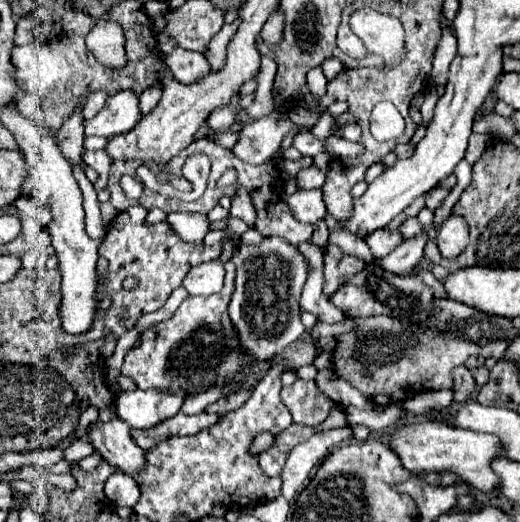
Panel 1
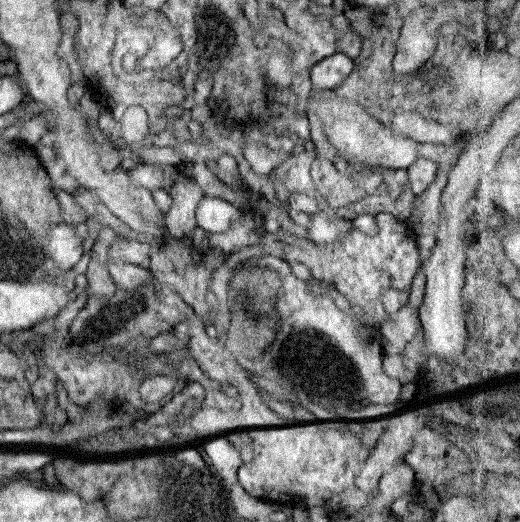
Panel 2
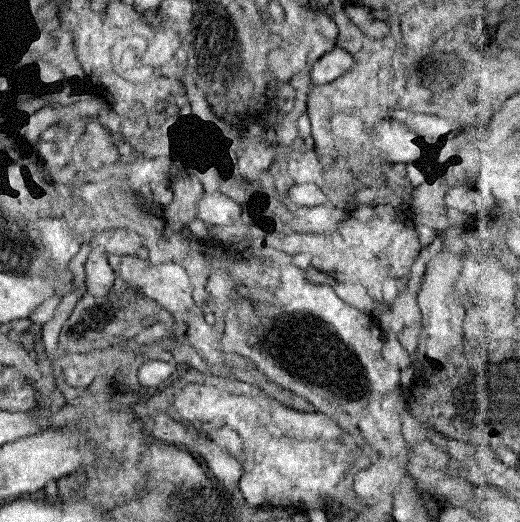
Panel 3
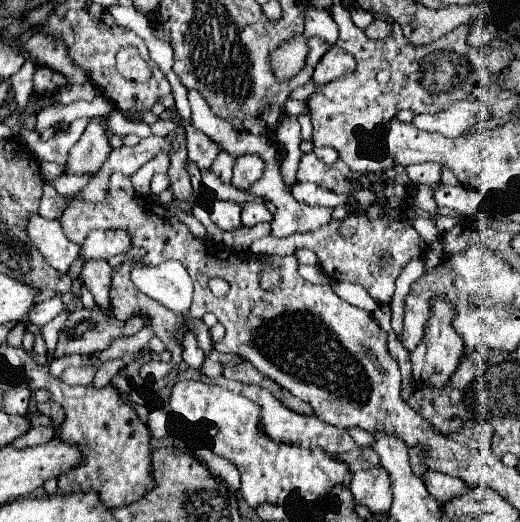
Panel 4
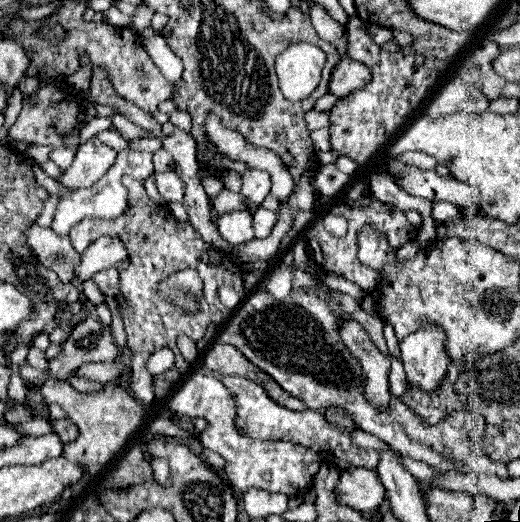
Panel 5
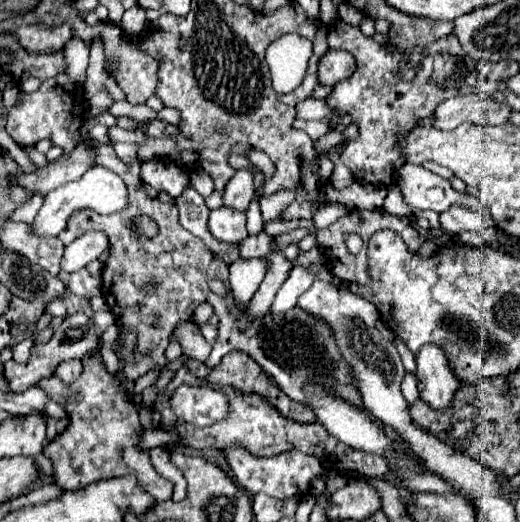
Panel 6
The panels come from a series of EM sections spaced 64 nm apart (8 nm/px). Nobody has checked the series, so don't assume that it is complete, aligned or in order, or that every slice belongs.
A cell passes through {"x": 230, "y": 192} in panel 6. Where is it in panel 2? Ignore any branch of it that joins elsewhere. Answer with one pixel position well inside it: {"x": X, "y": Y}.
{"x": 264, "y": 160}

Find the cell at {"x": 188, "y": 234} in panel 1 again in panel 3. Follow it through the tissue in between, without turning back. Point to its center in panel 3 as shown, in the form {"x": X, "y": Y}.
{"x": 318, "y": 219}

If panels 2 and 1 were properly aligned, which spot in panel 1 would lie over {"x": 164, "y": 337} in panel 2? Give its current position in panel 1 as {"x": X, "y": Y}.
{"x": 356, "y": 325}

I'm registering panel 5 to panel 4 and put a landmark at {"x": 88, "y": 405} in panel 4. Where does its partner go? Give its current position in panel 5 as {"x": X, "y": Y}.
{"x": 102, "y": 417}

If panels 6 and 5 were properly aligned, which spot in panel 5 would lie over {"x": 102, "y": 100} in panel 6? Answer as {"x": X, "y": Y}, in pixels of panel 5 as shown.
{"x": 108, "y": 105}

